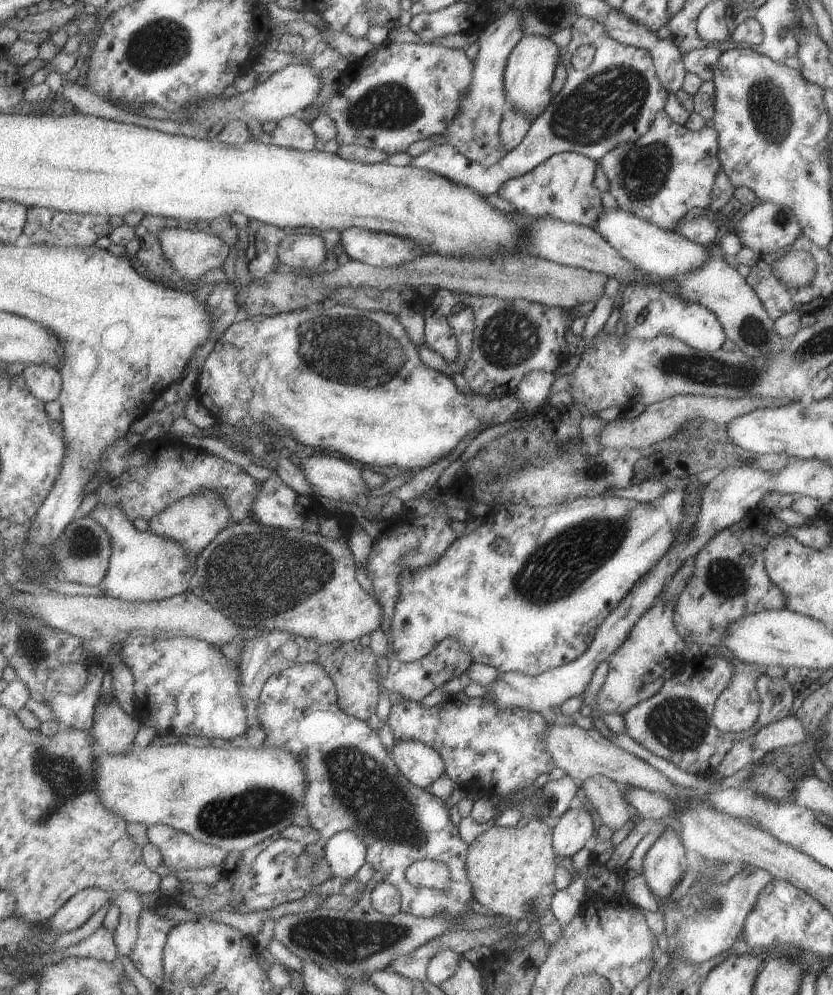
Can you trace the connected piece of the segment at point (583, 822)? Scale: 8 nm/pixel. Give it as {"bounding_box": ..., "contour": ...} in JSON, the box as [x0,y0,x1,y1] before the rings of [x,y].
{"bounding_box":[555,802,594,864],"contour":[[[578,802],[561,821],[555,830],[555,848],[562,864],[565,858],[573,857],[580,850],[588,848],[593,837],[594,822],[590,810]]]}

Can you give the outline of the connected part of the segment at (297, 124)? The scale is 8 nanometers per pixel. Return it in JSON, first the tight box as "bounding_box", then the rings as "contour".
{"bounding_box":[272,115,318,151],"contour":[[[301,115],[284,118],[273,133],[272,144],[302,151],[316,151],[318,136],[306,119]]]}

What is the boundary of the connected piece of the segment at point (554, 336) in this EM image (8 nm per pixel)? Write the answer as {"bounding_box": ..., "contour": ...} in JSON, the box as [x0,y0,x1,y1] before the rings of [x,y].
{"bounding_box":[464,295,574,397],"contour":[[[468,295],[464,303],[475,313],[472,360],[464,370],[472,391],[486,397],[517,395],[524,378],[535,371],[558,372],[574,356],[568,332],[574,326],[570,309],[520,299]]]}

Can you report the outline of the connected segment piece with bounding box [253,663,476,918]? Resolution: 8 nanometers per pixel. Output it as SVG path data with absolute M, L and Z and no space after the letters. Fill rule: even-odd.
M299 663L296 666L292 666L292 668L286 668L286 670L281 670L279 673L274 674L268 682L266 682L266 686L264 686L264 690L262 690L262 704L261 704L261 720L262 724L266 730L268 730L268 740L266 742L267 746L276 746L276 748L286 748L286 750L292 750L294 754L303 758L305 762L305 766L309 769L309 793L306 796L306 806L304 807L303 812L306 812L311 820L311 825L322 834L322 838L316 842L316 844L304 845L298 842L288 842L286 839L278 839L274 841L271 846L256 860L256 864L254 864L254 877L253 877L253 889L255 892L263 897L272 897L278 892L294 892L294 890L314 890L316 886L320 886L320 884L324 884L335 876L334 868L332 868L332 864L330 864L330 860L328 860L328 852L327 847L330 843L330 840L338 834L338 832L343 832L344 830L354 830L356 834L360 834L362 838L364 838L364 842L368 844L368 849L370 850L368 856L368 863L375 868L375 871L383 872L385 879L390 884L394 884L396 888L400 888L400 891L403 893L403 906L402 913L405 914L414 914L415 916L422 916L423 918L434 918L438 912L442 912L442 910L450 910L450 914L456 918L456 916L460 916L460 914L468 914L468 912L472 912L472 902L476 900L475 892L474 892L474 884L473 880L470 878L470 872L467 862L469 861L469 853L470 853L470 844L462 838L462 834L460 834L460 828L454 823L453 815L451 812L451 808L447 802L447 800L442 800L440 796L436 796L436 794L432 794L429 792L429 789L421 788L416 784L410 782L408 778L402 773L401 767L398 766L396 760L394 760L394 756L392 751L388 750L386 746L384 746L384 742L382 742L382 736L380 736L380 732L374 730L372 726L370 726L370 722L366 722L364 720L359 720L355 718L353 715L345 712L339 703L332 704L330 708L324 708L324 710L319 710L315 705L322 699L323 695L327 694L330 691L335 690L338 692L338 687L334 679L330 676L331 672L329 668L326 666L322 666L321 663ZM306 852L310 852L310 854L314 854L316 858L318 858L318 866L316 866L316 874L312 874L312 876L302 876L300 874L300 870L298 870L298 860L306 854ZM422 860L434 860L436 862L442 862L442 864L448 866L450 868L450 872L452 872L452 884L450 884L450 888L448 890L439 890L438 888L430 888L430 887L422 887L416 888L413 886L408 878L407 873L408 870L418 861Z

